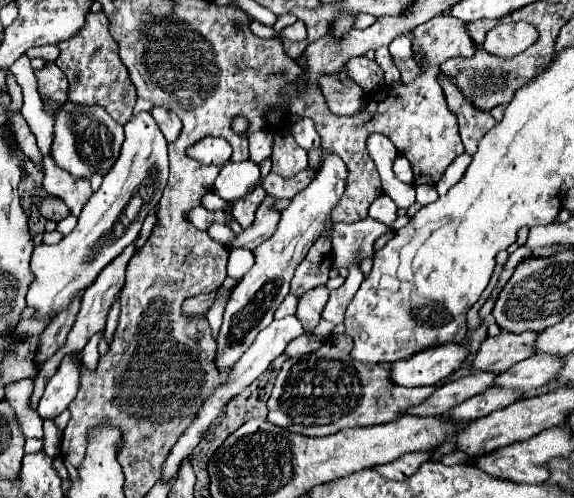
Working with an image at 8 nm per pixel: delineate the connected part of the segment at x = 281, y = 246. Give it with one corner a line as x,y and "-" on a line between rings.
325,152
325,160
315,176
315,180
299,192
291,204
281,212
281,222
277,226
277,232
263,242
259,248
255,248
255,264
253,268
241,278
237,288
233,290
223,316
223,326
217,340
217,362
223,368
231,368
251,346
259,330
269,326
273,322
273,312
283,302
283,298
289,294
289,284
293,278
295,268
301,264
309,248
313,246
313,240
321,236
331,222
331,212
341,200
341,194
345,194
347,188
347,176
349,170
345,168
345,162
339,156
333,156
333,152

